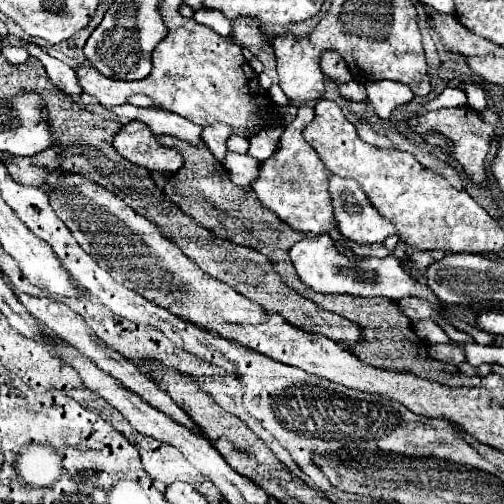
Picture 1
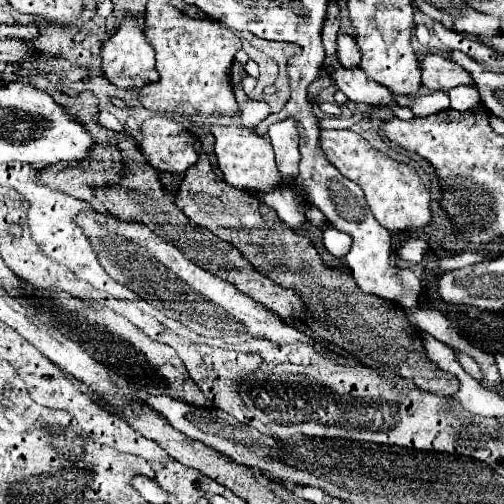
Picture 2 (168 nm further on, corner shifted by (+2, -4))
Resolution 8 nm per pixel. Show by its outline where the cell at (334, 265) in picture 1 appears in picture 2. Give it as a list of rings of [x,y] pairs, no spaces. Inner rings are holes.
[[[284,186],[284,188],[278,188],[274,192],[264,192],[258,196],[264,204],[268,204],[270,208],[274,208],[278,212],[280,220],[286,226],[296,228],[296,226],[302,226],[306,222],[306,216],[304,216],[306,206],[292,186]]]

